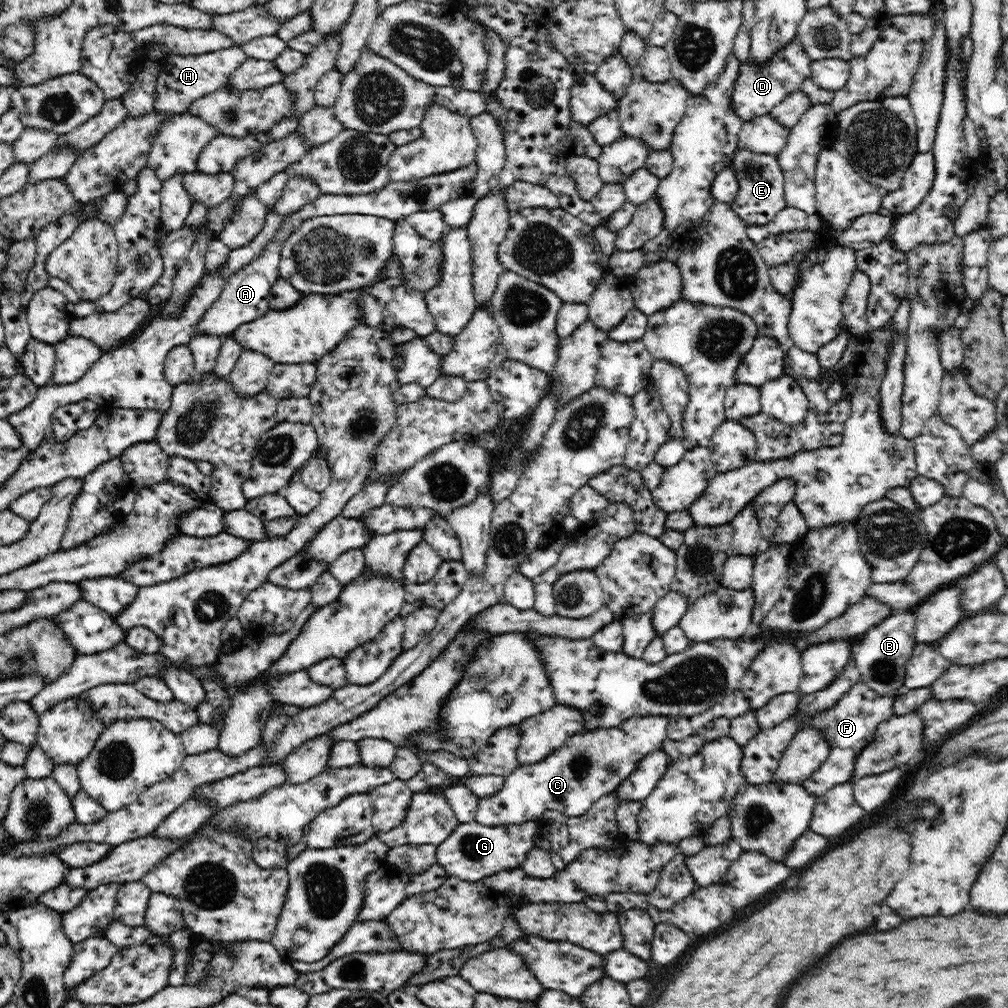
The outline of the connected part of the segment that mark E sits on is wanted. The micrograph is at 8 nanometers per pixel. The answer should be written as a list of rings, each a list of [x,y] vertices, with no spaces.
[[[738,146],[730,156],[734,177],[738,181],[737,196],[730,202],[730,208],[747,224],[764,225],[774,219],[787,205],[784,197],[784,177],[777,161],[777,155],[752,152],[750,148]]]

